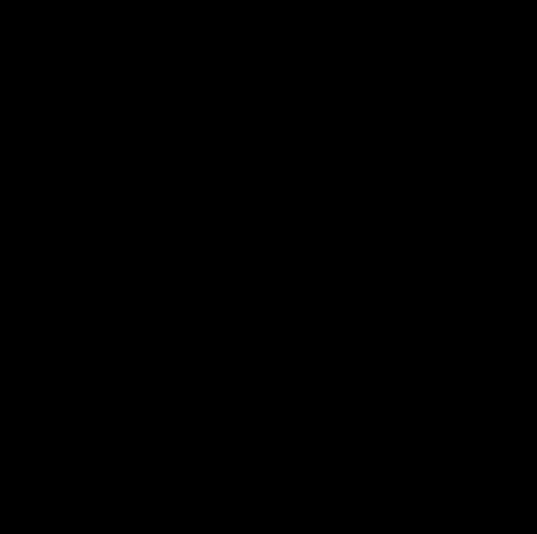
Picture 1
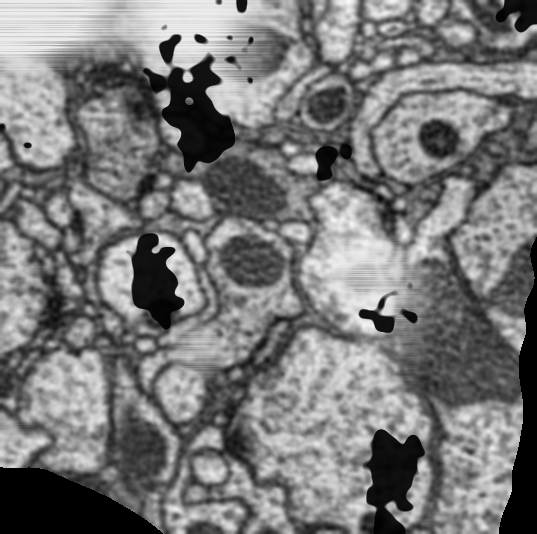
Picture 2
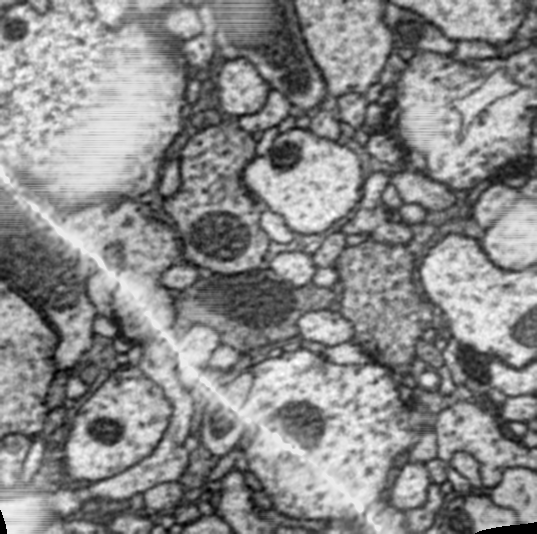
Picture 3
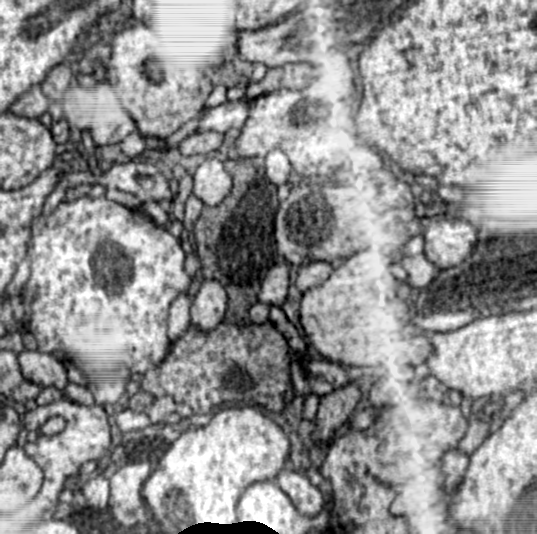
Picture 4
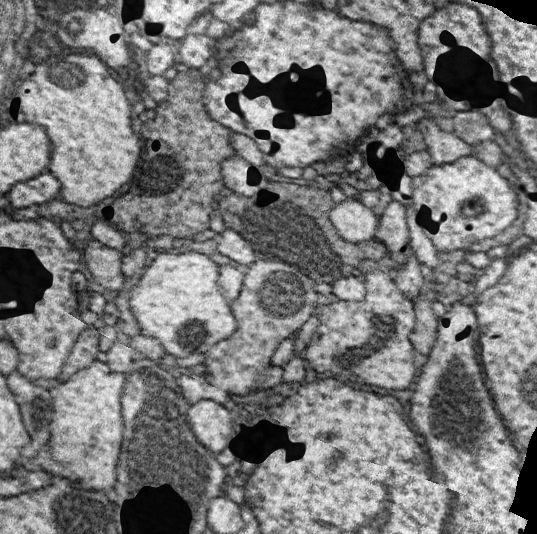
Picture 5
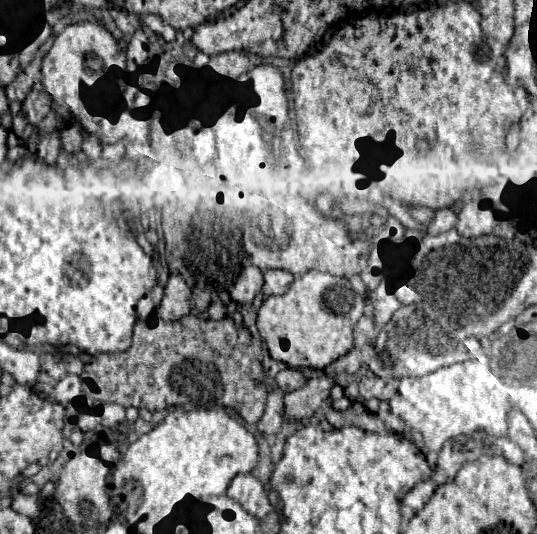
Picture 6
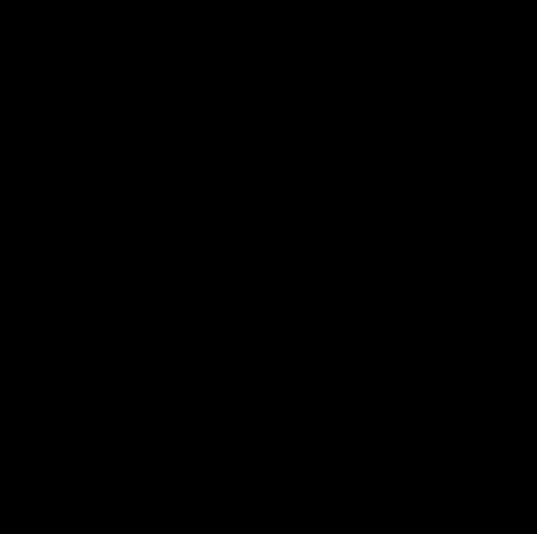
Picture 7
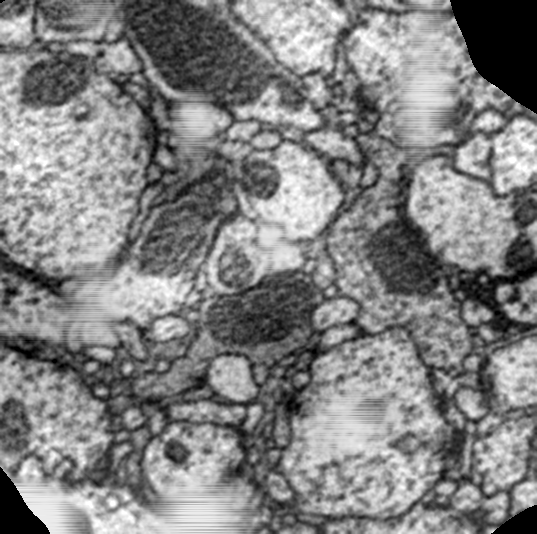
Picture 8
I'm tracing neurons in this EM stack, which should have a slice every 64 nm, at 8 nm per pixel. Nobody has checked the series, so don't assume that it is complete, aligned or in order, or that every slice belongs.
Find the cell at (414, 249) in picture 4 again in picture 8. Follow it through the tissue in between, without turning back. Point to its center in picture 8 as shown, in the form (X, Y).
(243, 130)

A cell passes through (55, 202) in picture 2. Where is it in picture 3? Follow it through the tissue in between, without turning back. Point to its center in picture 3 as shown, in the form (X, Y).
(414, 213)

